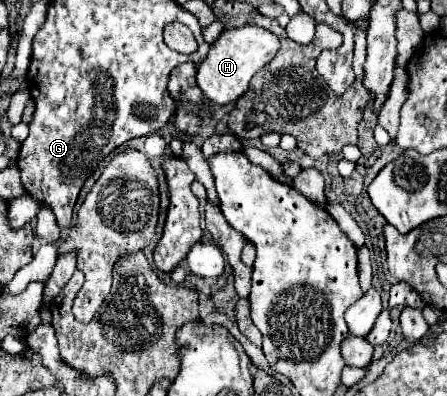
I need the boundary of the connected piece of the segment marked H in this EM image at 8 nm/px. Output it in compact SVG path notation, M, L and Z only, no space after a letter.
M243 26L243 28L227 28L221 36L211 44L207 58L197 66L197 86L203 90L203 96L215 104L231 104L235 102L249 86L249 80L267 66L279 50L279 38L259 26Z

